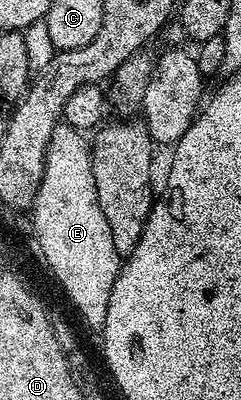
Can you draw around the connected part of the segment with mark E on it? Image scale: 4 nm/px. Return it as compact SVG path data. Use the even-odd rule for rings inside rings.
M57 123L47 146L45 169L36 219L41 247L81 311L97 323L104 316L106 296L123 260L111 242L107 218L103 218L103 210L99 210L93 157L86 137L69 124Z

